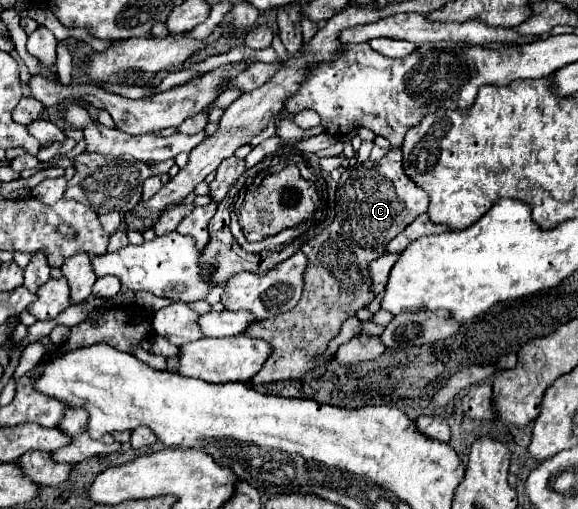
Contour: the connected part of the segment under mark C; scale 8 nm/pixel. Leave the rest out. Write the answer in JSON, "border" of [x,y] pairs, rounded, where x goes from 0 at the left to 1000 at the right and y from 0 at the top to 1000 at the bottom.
{"border":[[[673,289],[652,316],[635,312],[593,332],[580,399],[580,434],[521,485],[535,513],[524,544],[528,568],[521,591],[500,615],[448,631],[424,650],[427,658],[458,666],[472,678],[465,709],[458,709],[455,725],[431,749],[434,760],[514,745],[542,725],[538,701],[566,686],[566,674],[587,654],[600,623],[645,591],[649,580],[638,572],[638,517],[659,505],[666,481],[721,422],[739,415],[742,387],[697,340],[694,293]]]}

